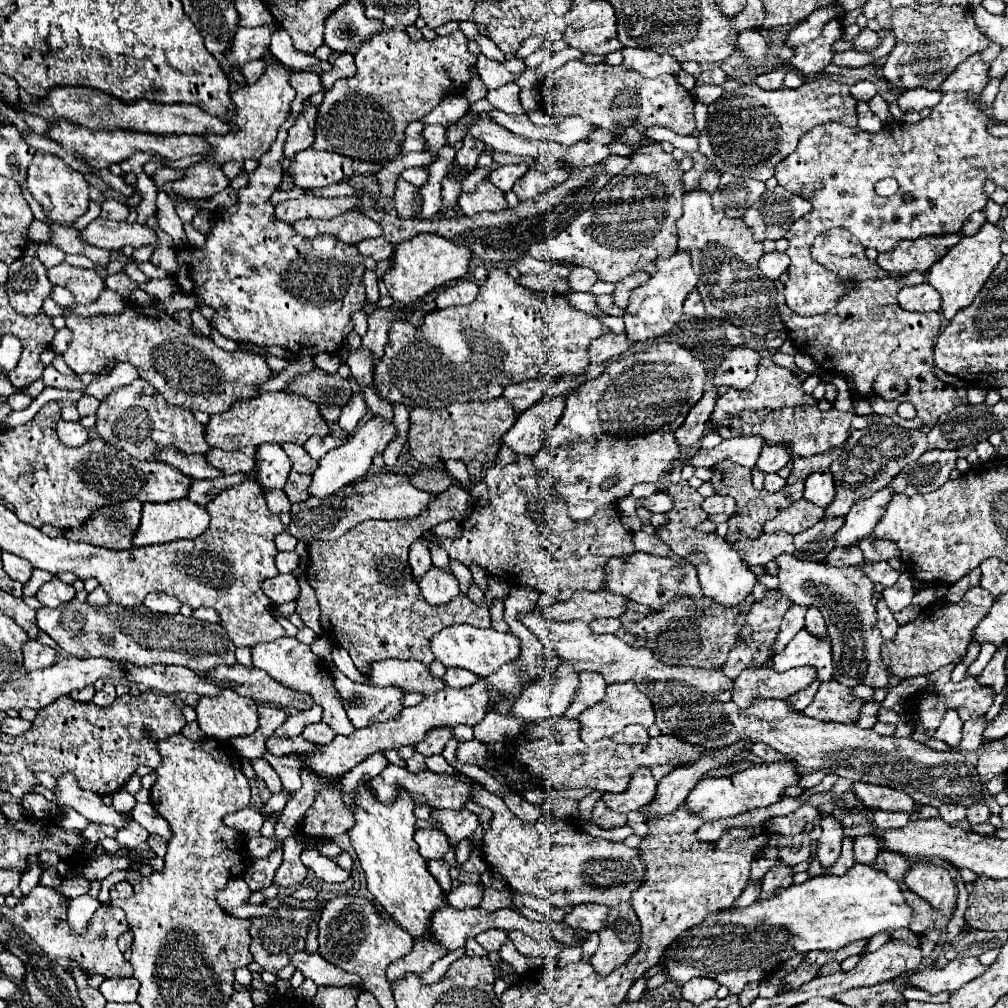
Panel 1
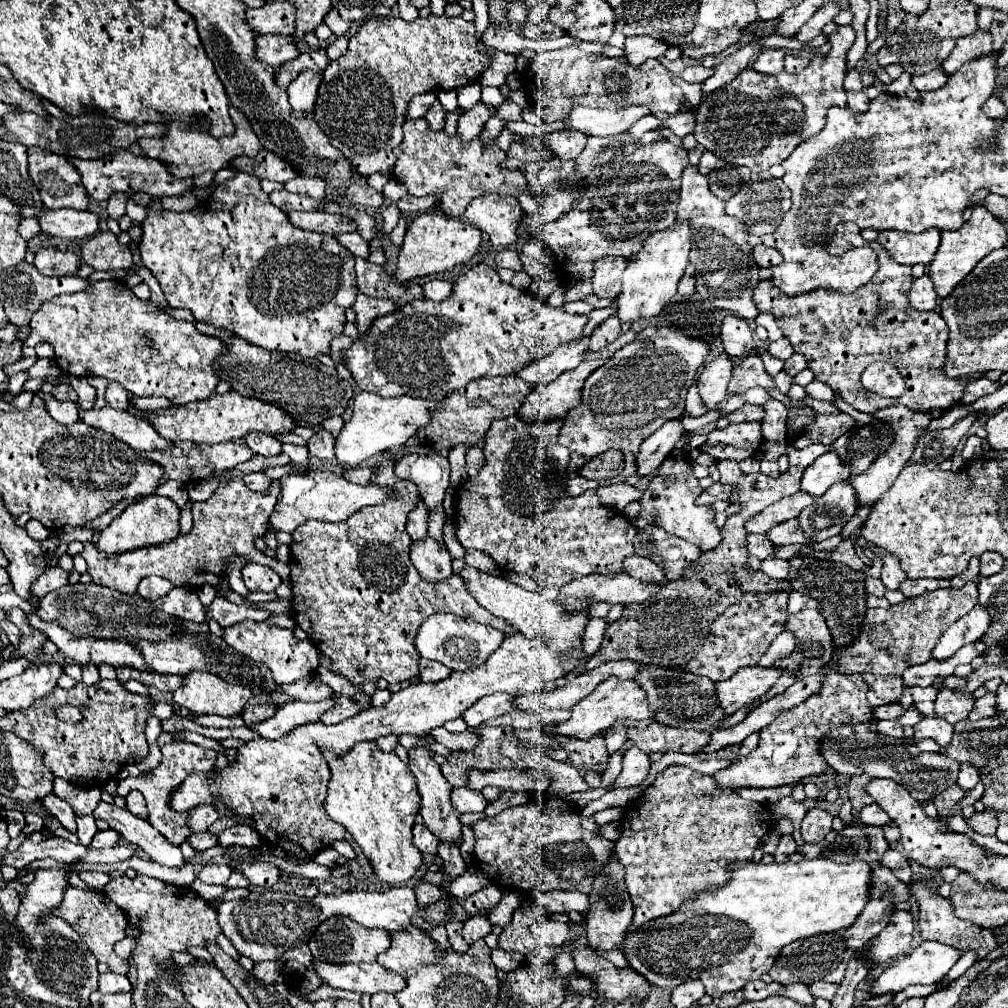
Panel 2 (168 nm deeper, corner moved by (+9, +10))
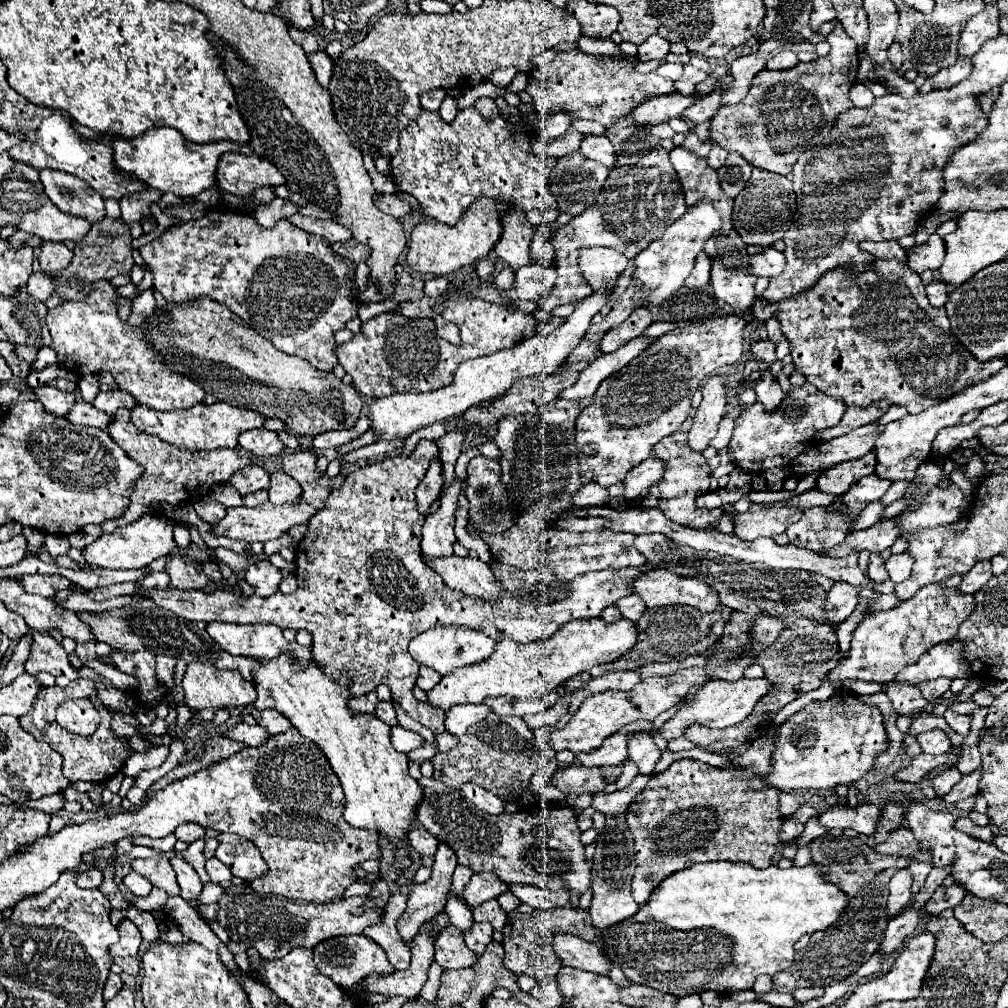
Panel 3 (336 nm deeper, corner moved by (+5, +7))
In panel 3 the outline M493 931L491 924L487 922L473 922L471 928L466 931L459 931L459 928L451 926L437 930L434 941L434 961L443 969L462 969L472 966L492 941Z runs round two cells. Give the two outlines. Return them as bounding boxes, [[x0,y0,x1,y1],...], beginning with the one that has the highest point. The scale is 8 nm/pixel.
[[462,922,493,955],[434,926,479,969]]

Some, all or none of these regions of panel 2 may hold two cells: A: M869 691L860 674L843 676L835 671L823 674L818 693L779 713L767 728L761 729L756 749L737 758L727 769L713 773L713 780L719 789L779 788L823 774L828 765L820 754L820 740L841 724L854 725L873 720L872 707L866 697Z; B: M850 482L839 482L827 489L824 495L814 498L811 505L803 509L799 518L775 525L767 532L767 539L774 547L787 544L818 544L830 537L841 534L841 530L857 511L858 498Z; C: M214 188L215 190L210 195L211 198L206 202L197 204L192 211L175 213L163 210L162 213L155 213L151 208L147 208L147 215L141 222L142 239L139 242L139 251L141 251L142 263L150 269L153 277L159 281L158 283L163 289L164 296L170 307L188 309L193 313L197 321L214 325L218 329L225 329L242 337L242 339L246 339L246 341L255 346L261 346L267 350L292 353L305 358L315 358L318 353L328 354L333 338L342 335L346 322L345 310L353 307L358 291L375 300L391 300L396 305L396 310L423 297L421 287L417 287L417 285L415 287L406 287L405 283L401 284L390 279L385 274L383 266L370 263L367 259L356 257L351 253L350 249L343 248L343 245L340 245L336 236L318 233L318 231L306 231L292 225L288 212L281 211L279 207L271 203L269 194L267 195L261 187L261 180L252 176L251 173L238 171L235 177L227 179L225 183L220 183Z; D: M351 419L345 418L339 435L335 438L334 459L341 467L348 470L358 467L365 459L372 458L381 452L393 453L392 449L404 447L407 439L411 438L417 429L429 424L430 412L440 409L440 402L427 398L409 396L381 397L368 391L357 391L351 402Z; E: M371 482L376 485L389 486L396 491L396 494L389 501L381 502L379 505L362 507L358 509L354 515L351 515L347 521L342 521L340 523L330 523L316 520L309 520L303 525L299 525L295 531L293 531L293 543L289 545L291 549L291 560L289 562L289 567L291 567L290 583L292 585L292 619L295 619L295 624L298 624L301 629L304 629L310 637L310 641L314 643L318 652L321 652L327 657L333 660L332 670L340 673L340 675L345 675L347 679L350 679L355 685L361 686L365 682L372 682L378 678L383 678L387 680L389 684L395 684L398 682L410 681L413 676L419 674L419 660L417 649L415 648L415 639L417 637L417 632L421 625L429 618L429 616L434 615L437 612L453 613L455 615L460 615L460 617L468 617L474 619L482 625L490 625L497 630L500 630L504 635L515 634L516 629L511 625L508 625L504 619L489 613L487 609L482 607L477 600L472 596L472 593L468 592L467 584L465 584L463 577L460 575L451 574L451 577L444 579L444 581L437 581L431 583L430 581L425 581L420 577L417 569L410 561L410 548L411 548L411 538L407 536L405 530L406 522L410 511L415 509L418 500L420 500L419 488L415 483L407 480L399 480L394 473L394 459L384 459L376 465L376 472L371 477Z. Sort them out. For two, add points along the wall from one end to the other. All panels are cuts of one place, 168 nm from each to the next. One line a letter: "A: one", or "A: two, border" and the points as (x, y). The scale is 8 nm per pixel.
A: one
B: two, border (798, 518), (798, 527), (802, 534), (811, 542)
C: two, border (356, 257), (354, 270), (355, 283), (358, 290)
D: one
E: one

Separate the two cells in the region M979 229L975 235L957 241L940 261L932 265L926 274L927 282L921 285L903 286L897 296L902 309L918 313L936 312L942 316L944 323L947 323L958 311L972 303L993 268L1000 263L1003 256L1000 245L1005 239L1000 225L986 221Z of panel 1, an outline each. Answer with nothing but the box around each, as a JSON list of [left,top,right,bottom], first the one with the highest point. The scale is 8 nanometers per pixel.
[[927,221,1005,323],[897,282,942,313]]

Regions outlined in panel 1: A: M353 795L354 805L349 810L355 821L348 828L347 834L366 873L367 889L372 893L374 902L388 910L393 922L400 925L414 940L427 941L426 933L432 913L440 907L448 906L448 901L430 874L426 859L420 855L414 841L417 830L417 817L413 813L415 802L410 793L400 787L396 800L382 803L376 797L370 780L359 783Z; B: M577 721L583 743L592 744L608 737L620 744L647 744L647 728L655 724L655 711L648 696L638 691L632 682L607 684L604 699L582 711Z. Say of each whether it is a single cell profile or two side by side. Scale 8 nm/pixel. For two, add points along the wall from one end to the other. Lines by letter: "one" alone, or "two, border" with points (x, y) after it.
A: one
B: two, border (646, 728), (642, 724), (628, 724), (611, 738)

